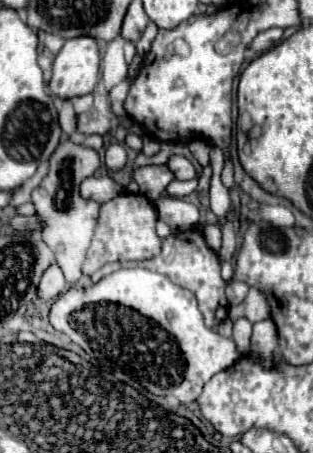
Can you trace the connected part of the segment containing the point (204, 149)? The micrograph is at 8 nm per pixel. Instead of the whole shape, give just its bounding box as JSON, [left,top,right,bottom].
[188,139,210,167]

